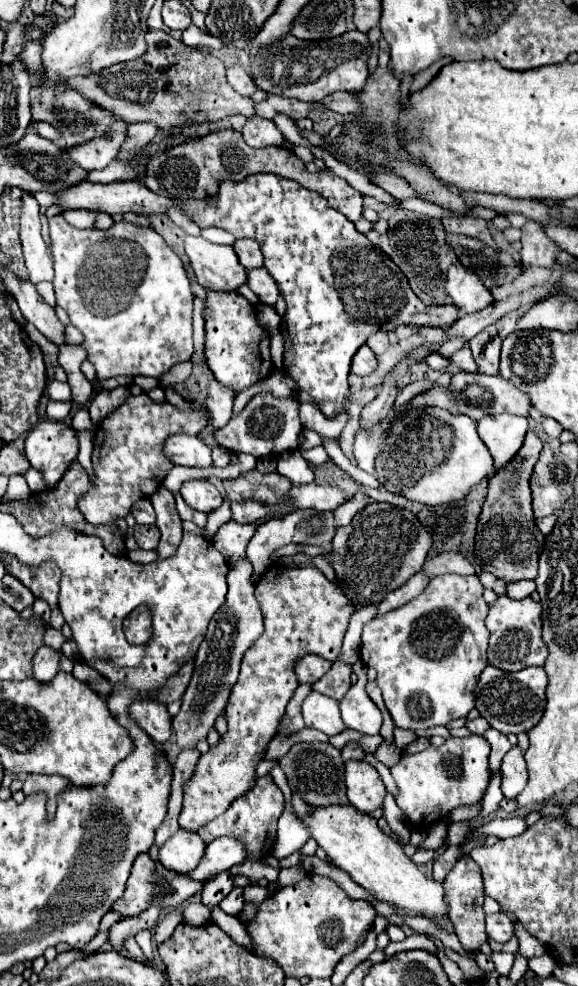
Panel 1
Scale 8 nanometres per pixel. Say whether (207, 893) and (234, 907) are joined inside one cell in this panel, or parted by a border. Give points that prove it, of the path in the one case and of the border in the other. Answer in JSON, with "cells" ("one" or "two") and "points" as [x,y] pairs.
{"cells":"two","points":[[219,907],[220,902],[222,902],[222,900],[231,892],[231,889],[234,888],[235,885]]}

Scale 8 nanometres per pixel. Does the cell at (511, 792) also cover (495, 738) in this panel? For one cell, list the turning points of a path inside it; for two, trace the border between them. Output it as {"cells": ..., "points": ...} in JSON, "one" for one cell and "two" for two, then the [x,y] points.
{"cells":"two","points":[[500,769],[504,756],[513,747]]}

